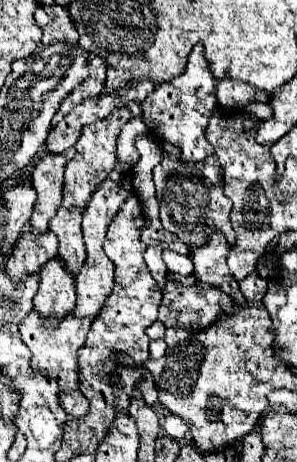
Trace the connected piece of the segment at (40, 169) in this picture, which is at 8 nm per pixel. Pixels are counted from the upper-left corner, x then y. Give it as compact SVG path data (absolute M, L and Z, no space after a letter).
M74 147L58 156L46 156L38 160L32 172L32 184L38 194L38 202L32 214L32 228L34 232L46 232L48 222L54 218L58 204L62 202L62 178L64 166L76 155Z

